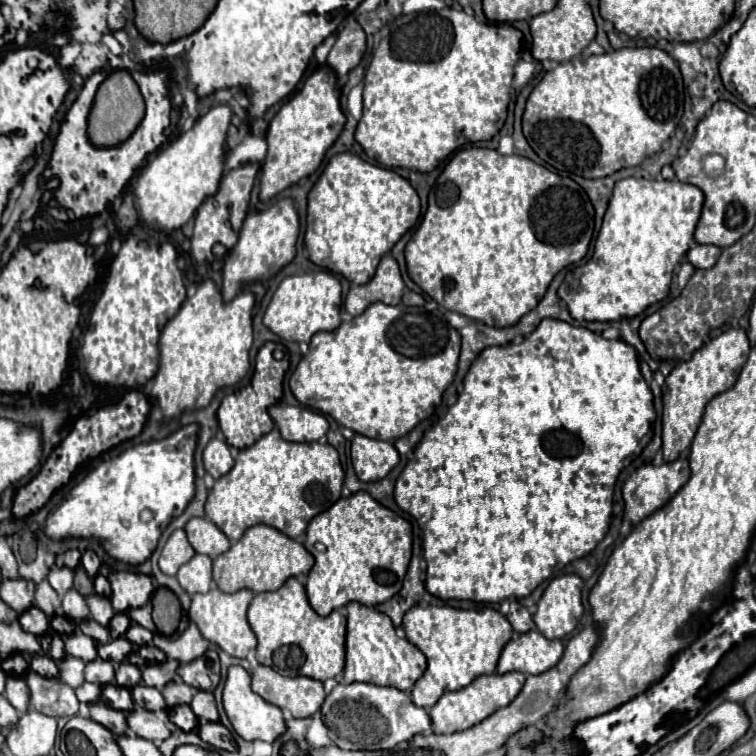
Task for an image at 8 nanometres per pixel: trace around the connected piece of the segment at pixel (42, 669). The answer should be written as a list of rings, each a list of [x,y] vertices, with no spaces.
[[[33,654],[31,662],[29,662],[29,668],[39,672],[41,676],[59,676],[55,660],[49,658],[47,654]]]

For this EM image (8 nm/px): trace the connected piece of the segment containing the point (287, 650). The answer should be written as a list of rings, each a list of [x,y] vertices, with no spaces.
[[[289,578],[279,590],[255,594],[249,606],[249,624],[259,640],[259,664],[271,666],[285,676],[307,676],[321,682],[343,672],[347,620],[337,610],[327,618],[319,616],[309,606],[305,586],[297,578]]]

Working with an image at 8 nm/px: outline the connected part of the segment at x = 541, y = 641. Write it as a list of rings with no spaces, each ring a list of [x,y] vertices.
[[[537,630],[513,634],[499,658],[497,674],[513,670],[523,674],[543,674],[561,660],[563,650],[565,646],[561,640],[547,640]]]

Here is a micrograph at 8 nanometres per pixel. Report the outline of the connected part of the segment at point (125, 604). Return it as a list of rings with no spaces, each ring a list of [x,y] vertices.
[[[109,568],[109,582],[113,588],[111,604],[115,612],[129,612],[131,608],[145,606],[153,594],[153,578],[147,574],[119,572]]]

